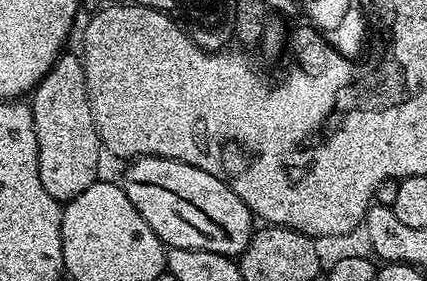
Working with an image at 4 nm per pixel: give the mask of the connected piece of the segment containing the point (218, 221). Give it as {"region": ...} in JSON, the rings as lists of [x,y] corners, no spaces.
{"region":[[[140,155],[126,167],[127,172],[121,178],[123,192],[168,248],[205,249],[209,253],[238,257],[249,245],[253,216],[226,179],[160,155]]]}

